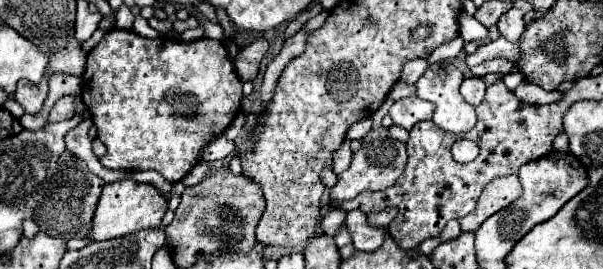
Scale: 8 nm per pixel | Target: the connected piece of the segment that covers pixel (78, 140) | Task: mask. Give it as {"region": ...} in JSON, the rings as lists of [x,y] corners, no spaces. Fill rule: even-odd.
{"region":[[[83,120],[77,128],[73,128],[67,136],[65,136],[65,142],[67,142],[67,148],[83,162],[87,162],[89,170],[93,174],[97,174],[99,178],[103,178],[105,182],[113,182],[113,180],[121,180],[127,176],[125,170],[111,170],[111,168],[105,168],[99,158],[93,154],[91,150],[91,138],[87,136],[89,128],[93,126],[91,120]]]}

